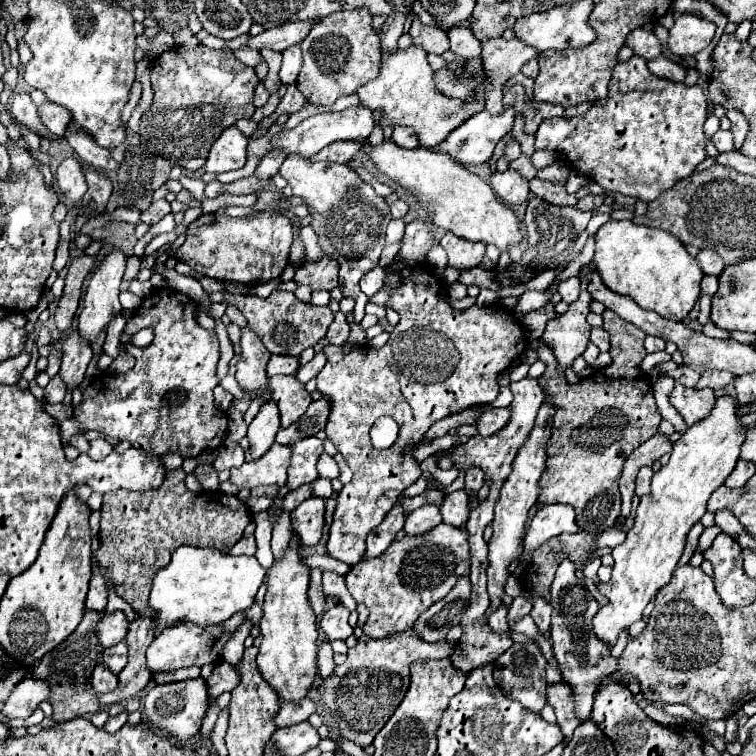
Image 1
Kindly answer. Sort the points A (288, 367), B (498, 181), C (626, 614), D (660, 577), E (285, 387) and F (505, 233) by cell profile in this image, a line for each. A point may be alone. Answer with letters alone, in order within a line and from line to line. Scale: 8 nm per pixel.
A
B
C D
E
F

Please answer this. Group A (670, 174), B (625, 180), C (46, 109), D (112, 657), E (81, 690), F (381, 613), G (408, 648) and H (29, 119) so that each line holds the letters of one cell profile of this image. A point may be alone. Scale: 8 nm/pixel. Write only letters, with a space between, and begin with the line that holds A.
A B
C
D
E
F
G
H

